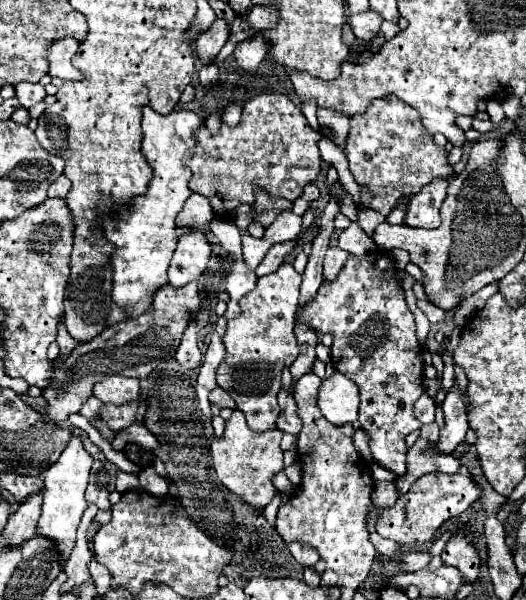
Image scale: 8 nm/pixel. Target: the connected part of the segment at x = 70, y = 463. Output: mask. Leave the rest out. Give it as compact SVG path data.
M73 434L67 448L61 452L59 460L55 464L51 464L45 470L45 488L43 488L43 510L41 510L41 518L39 518L39 532L43 536L51 536L55 538L55 542L59 542L59 550L63 550L63 562L69 558L73 544L75 544L75 532L77 526L81 522L83 510L87 508L87 500L85 500L85 488L87 488L87 480L89 480L89 470L93 464L93 456L85 450L83 446L83 438Z

